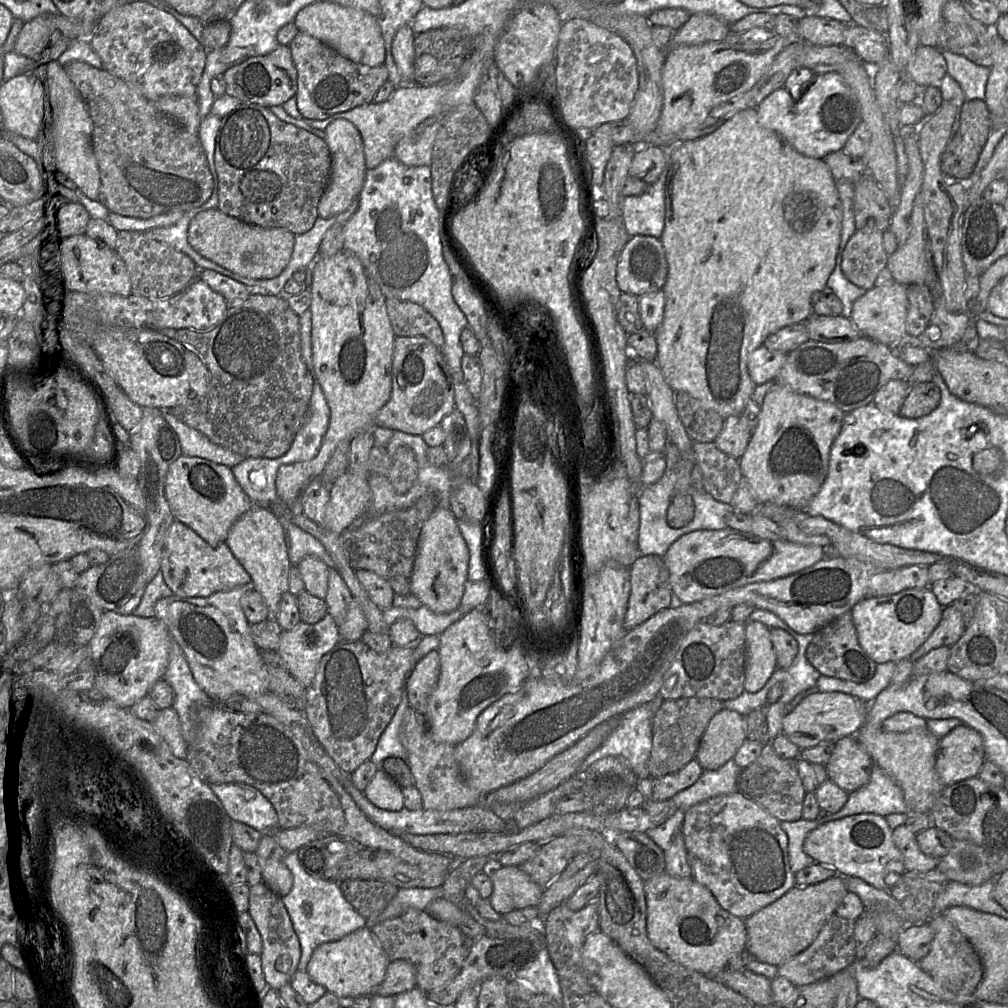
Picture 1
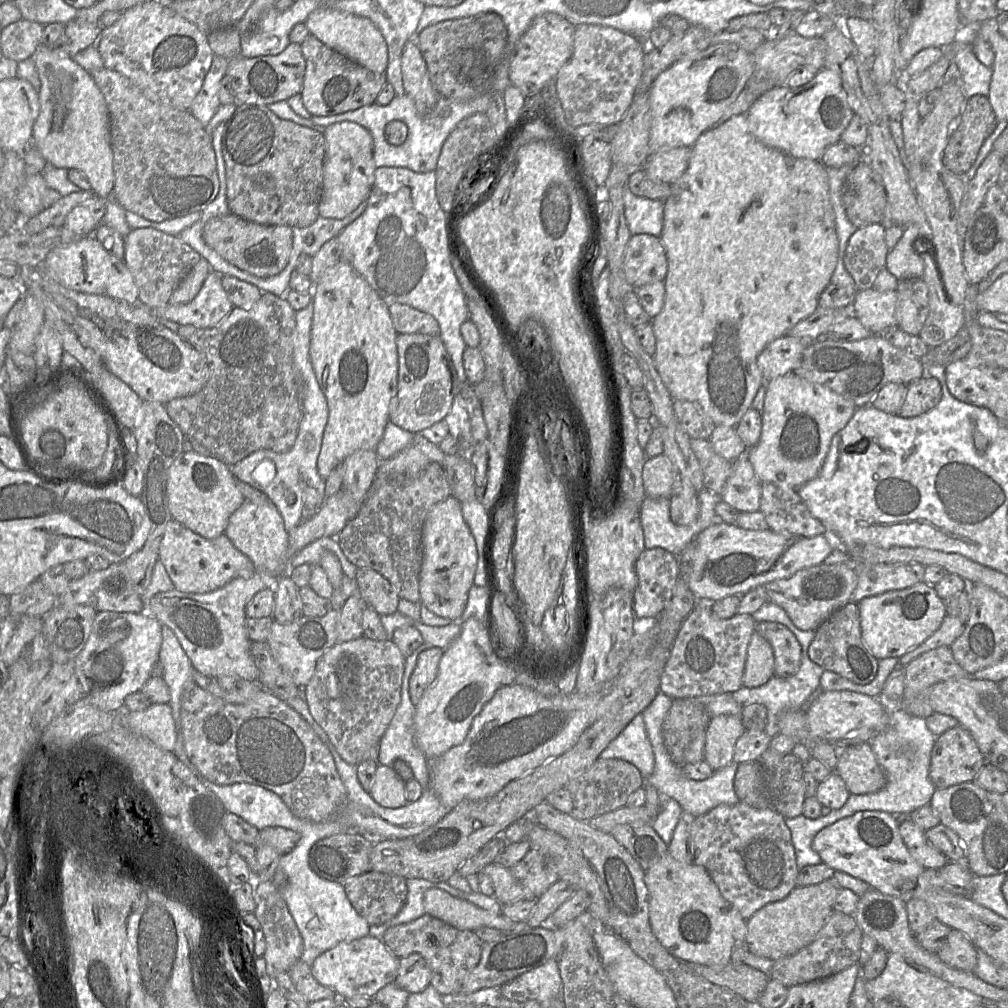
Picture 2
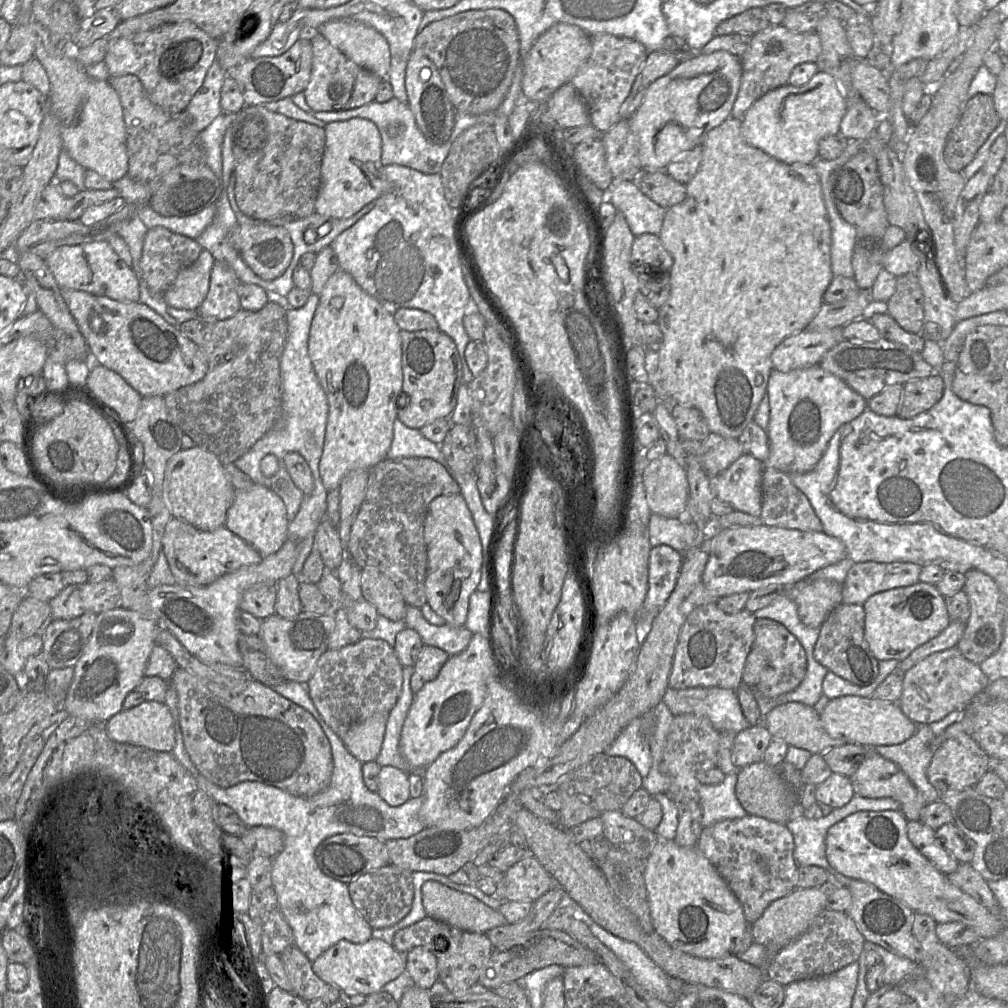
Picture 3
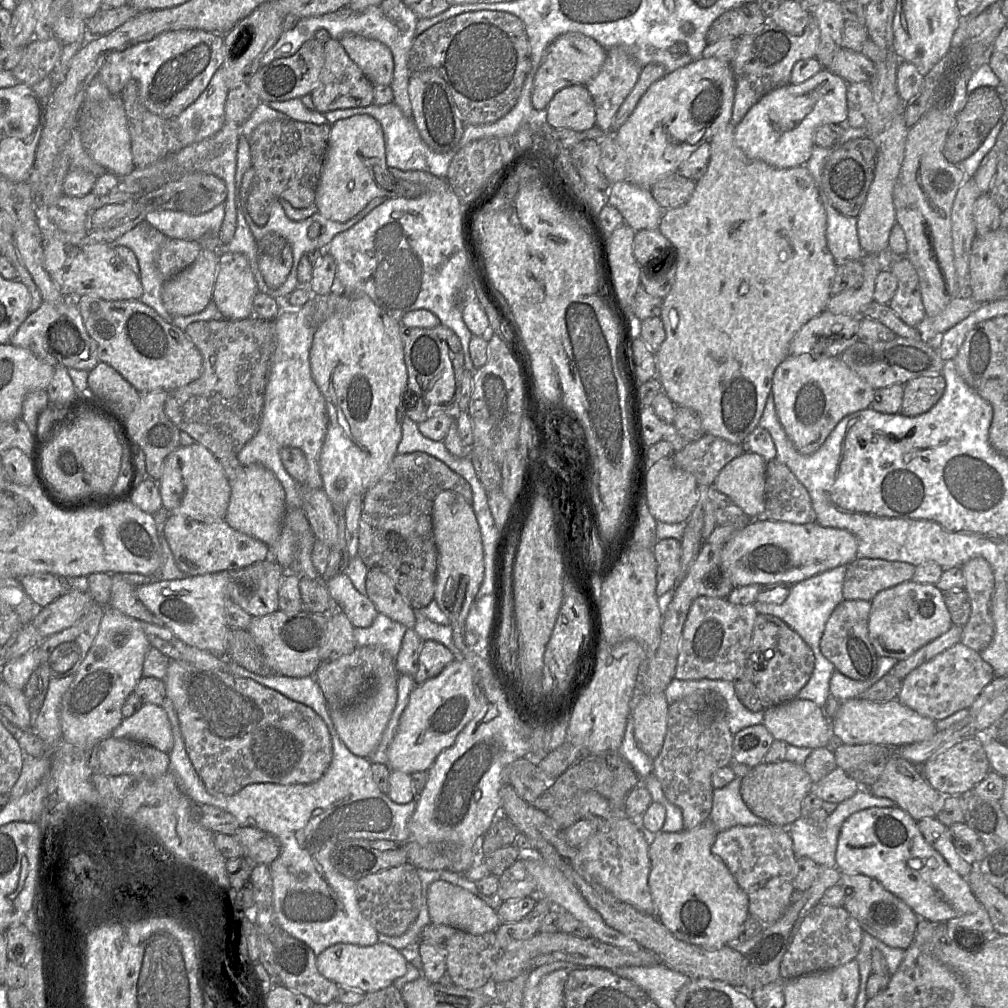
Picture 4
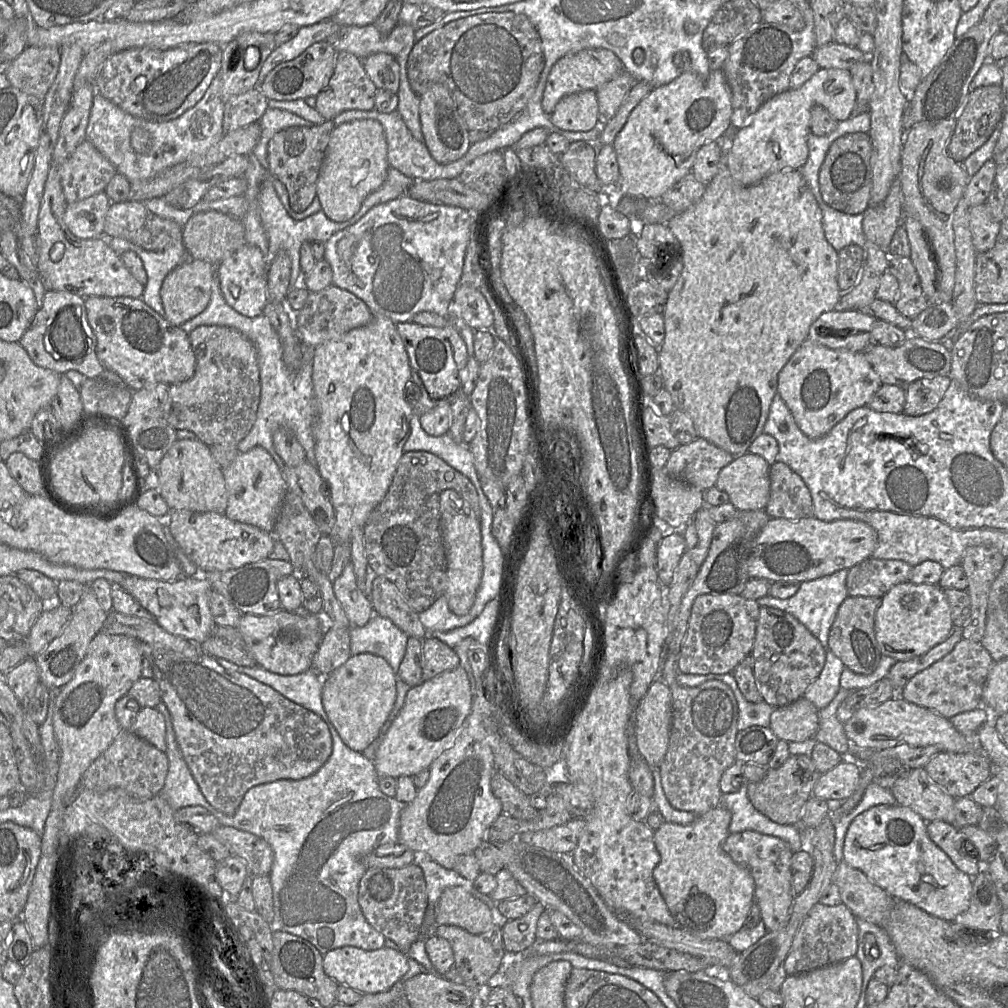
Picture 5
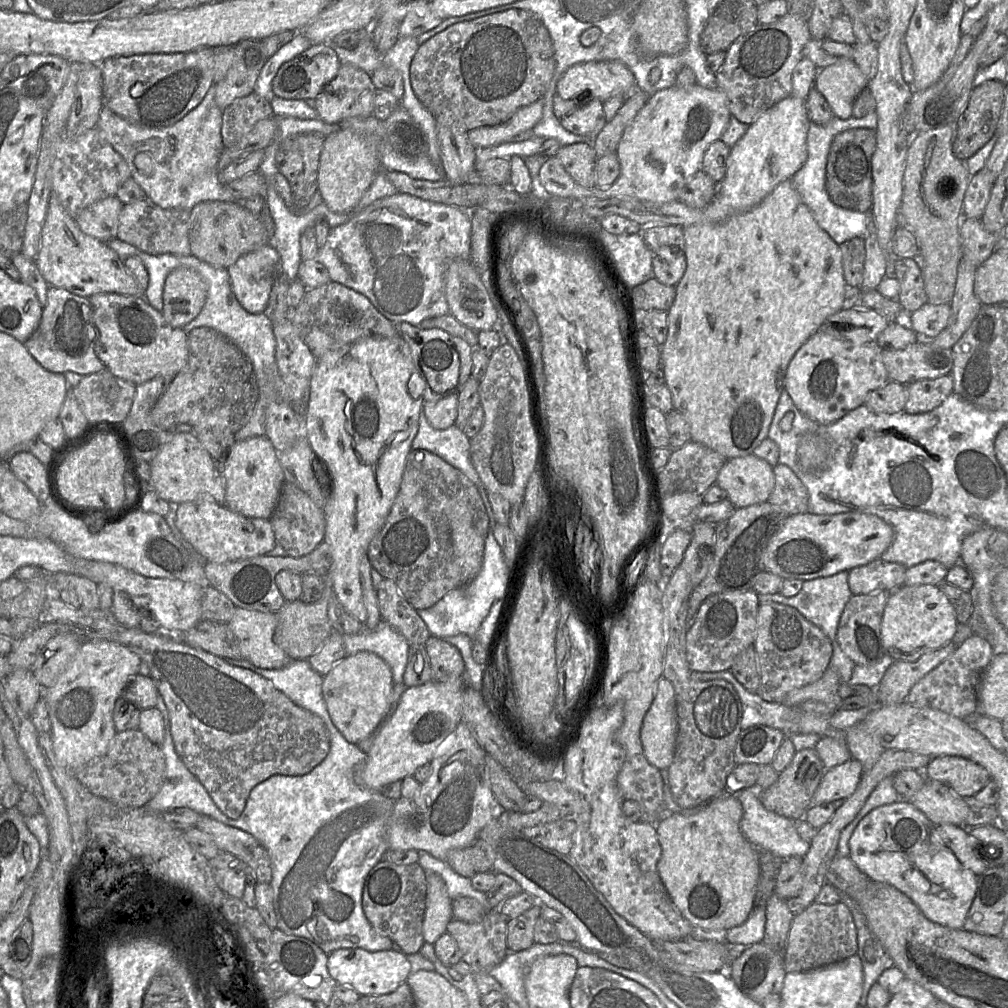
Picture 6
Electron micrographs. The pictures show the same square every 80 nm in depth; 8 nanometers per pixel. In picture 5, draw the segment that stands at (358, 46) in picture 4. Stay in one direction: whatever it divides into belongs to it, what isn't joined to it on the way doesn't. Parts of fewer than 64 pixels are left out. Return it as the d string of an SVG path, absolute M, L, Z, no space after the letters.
M375 53L362 60L369 79L377 89L397 94L399 89L399 65L388 53Z

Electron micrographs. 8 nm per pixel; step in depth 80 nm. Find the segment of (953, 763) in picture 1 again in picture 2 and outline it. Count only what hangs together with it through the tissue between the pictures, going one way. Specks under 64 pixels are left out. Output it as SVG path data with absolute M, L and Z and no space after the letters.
M957 726L937 737L929 777L937 789L974 782L986 760L971 733Z

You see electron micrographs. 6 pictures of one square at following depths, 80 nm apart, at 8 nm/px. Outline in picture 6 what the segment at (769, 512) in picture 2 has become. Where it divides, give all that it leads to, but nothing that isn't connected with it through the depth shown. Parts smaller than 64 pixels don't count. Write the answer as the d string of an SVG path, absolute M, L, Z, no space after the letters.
M780 463L773 467L773 472L775 484L768 502L790 516L808 512L809 494L796 474Z

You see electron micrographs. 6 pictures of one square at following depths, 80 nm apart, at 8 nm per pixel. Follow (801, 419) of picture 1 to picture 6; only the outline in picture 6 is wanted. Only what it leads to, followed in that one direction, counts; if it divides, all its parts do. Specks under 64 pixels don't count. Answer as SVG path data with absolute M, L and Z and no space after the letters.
M818 330L789 363L784 390L802 414L821 424L833 423L864 405L871 391L890 381L882 361L882 350L876 343L859 346Z

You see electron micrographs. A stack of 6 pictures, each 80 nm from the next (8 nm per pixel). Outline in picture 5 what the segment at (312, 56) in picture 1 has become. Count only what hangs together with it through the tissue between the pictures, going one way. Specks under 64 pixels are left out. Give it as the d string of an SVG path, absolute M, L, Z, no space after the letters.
M340 51L336 54L328 84L315 96L315 109L325 120L332 120L347 110L372 110L376 89L364 70L362 60Z

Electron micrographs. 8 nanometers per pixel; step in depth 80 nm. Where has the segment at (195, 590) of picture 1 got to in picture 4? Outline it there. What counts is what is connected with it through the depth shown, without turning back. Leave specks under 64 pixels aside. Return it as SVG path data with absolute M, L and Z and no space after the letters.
M180 514L169 515L164 525L163 537L177 567L186 576L236 571L264 561L270 550L262 541L231 528L225 520L206 523Z

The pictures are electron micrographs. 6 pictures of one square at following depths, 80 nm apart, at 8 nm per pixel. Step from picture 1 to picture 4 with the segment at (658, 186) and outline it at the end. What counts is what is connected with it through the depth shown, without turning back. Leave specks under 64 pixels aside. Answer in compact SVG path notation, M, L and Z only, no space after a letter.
M630 180L611 184L608 204L615 207L622 214L625 223L636 232L659 229L664 214L664 209L654 199L650 189Z

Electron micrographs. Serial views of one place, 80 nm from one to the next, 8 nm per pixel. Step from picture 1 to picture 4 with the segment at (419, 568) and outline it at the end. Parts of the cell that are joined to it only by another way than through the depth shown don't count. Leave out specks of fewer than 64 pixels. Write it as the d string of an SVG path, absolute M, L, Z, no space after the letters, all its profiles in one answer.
M451 490L441 491L432 507L433 534L437 547L437 572L434 600L449 618L453 641L462 651L466 648L465 623L484 579L484 552L479 523L466 499Z

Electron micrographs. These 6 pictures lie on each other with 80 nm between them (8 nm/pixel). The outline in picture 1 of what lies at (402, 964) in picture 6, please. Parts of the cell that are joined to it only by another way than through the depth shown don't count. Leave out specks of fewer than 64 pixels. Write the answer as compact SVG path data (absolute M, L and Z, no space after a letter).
M366 926L339 940L317 946L307 964L306 972L313 982L322 985L343 1001L370 996L384 980L389 963L385 951L373 936L371 929Z

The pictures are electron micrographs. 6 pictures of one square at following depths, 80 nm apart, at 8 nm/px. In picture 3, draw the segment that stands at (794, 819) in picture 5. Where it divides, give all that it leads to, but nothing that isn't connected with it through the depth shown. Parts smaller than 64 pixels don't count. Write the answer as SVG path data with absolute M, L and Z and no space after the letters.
M764 761L739 768L735 785L736 797L749 815L754 815L779 824L787 824L799 809L799 793L790 789L781 777L777 767Z

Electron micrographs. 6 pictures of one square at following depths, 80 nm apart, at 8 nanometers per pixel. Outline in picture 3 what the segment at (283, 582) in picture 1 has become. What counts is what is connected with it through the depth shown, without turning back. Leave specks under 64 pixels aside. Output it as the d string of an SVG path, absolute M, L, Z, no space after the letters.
M255 483L248 490L235 491L225 520L226 528L255 548L263 558L277 552L288 539L288 523L282 499L272 490Z

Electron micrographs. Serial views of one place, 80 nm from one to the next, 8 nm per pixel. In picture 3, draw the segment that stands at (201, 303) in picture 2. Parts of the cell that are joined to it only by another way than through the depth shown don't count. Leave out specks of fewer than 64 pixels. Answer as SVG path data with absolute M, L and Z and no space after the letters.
M215 261L207 296L198 308L198 318L220 321L231 318L240 309L237 288L241 281L225 262Z

